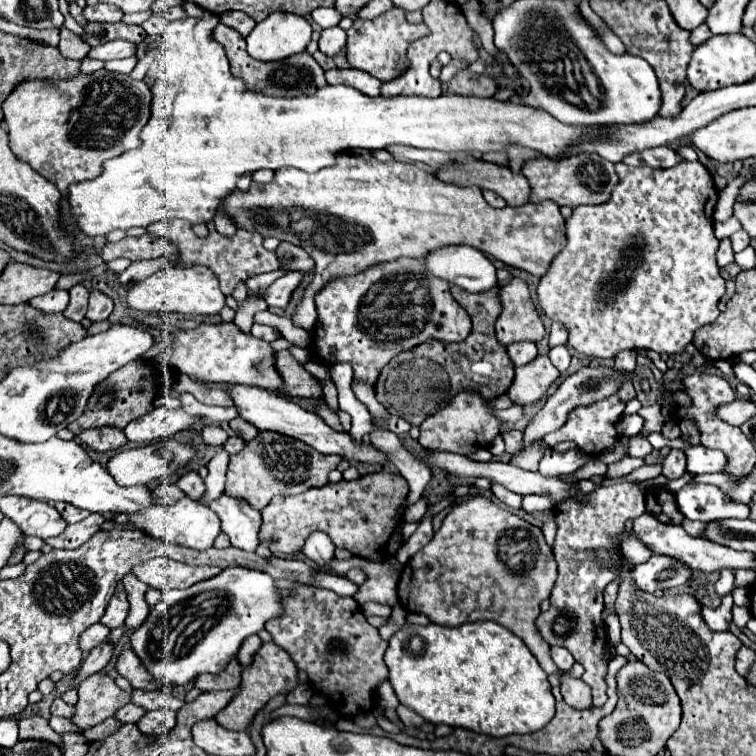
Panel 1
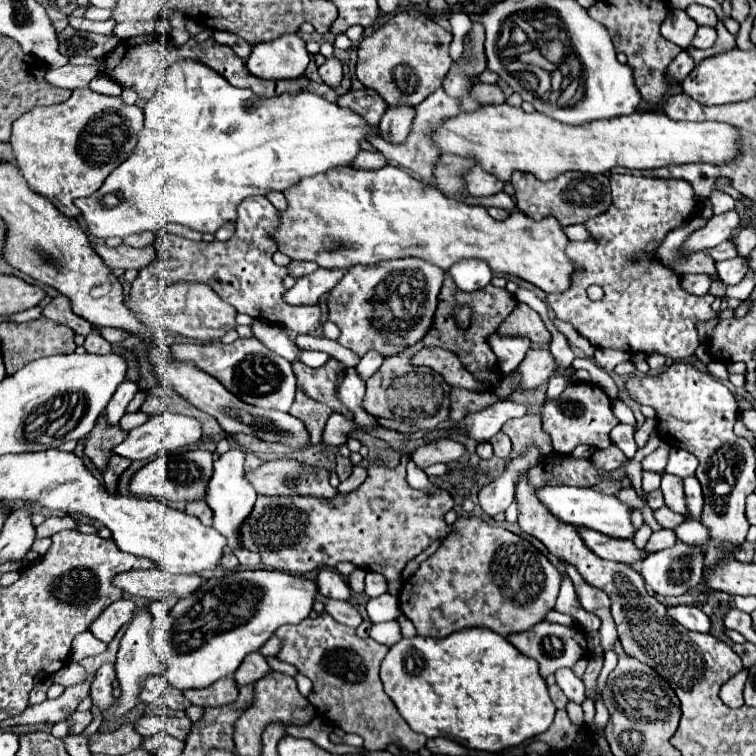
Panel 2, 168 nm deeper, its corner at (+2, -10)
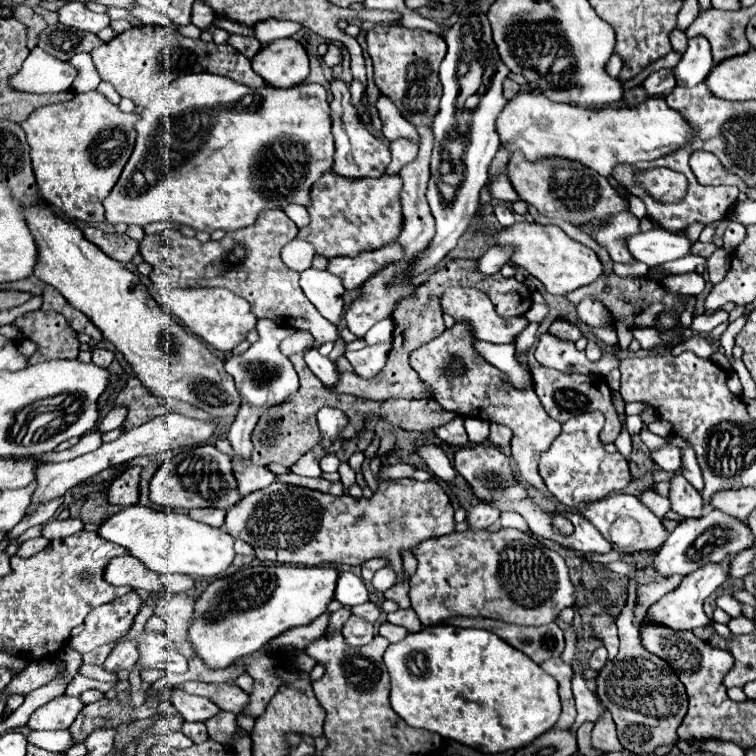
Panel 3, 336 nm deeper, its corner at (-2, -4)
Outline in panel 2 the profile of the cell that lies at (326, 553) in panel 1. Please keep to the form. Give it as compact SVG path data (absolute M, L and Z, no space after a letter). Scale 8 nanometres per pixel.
M320 568L318 576L316 576L316 584L318 584L318 592L324 596L340 598L340 600L350 598L348 584L344 584L342 576L338 572L334 572L332 568Z

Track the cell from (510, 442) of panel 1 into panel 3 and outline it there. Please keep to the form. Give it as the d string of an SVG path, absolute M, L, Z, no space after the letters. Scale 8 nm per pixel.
M490 424L490 436L488 440L498 446L498 448L508 448L510 446L510 438L512 438L512 430L502 426L502 424Z

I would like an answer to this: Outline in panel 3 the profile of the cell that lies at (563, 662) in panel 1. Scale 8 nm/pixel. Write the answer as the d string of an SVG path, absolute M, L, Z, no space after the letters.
M574 674L572 678L572 692L576 698L577 715L570 730L575 735L582 722L598 722L604 716L604 706L600 704L596 694L592 694L592 690L586 686L580 674Z

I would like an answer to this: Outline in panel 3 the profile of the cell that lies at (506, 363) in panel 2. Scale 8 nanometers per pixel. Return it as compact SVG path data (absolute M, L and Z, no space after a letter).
M448 288L440 298L440 306L442 306L442 312L450 314L454 320L470 320L474 326L476 338L492 344L512 344L528 324L526 316L516 316L516 318L498 316L490 298L478 288Z

